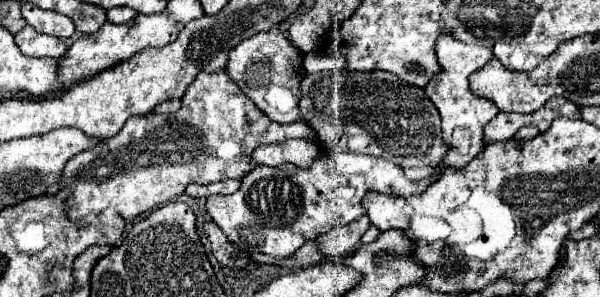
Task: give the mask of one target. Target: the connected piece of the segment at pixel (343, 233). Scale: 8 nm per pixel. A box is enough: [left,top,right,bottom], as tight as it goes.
[316,215,370,257]

